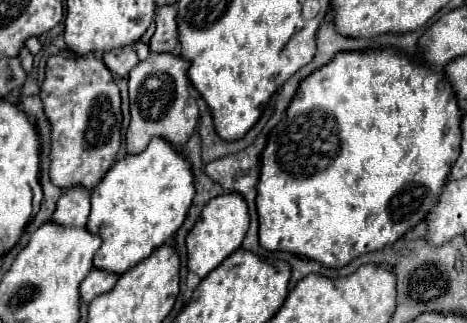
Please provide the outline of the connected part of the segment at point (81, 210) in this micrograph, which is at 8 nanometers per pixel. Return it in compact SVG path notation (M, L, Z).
M77 185L77 189L65 189L63 191L51 219L61 223L61 225L83 227L89 219L89 209L91 209L91 191L81 189L81 185Z

